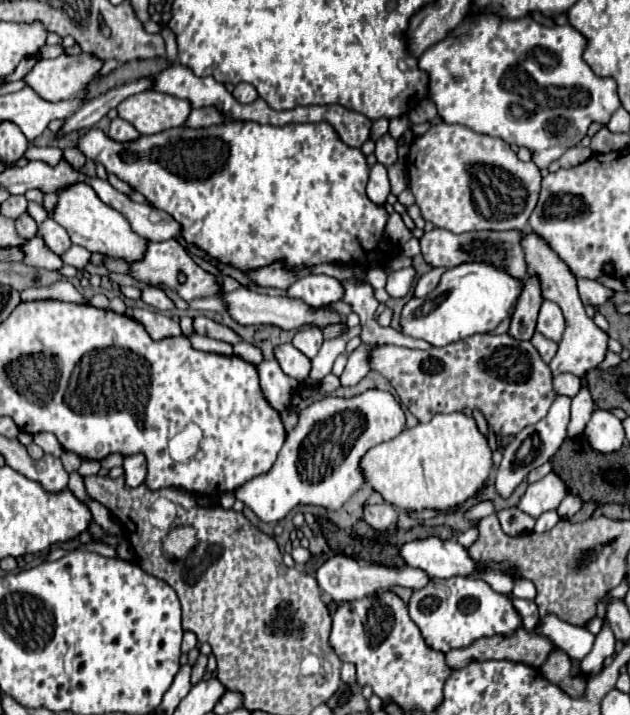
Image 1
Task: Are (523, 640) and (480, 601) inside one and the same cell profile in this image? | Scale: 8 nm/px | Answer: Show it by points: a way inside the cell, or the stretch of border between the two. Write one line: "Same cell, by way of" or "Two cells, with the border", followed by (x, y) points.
Two cells, with the border (452, 649), (467, 648), (467, 645), (474, 644), (481, 637), (511, 636), (511, 633), (514, 633), (515, 629), (518, 629), (522, 624)

